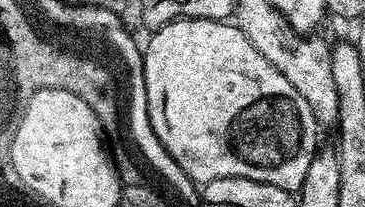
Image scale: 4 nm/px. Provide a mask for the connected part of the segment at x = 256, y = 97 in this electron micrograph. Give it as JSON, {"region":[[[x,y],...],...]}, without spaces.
{"region":[[[180,17],[161,26],[143,45],[147,107],[163,147],[194,183],[242,177],[290,191],[300,190],[307,167],[319,152],[319,126],[307,99],[247,39],[236,24]]]}

